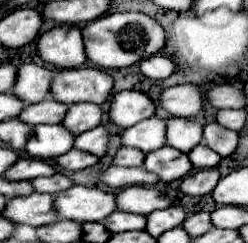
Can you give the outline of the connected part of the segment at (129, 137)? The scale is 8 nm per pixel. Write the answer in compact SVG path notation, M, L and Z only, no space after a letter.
M153 116L121 132L121 146L151 152L165 146L165 120Z

